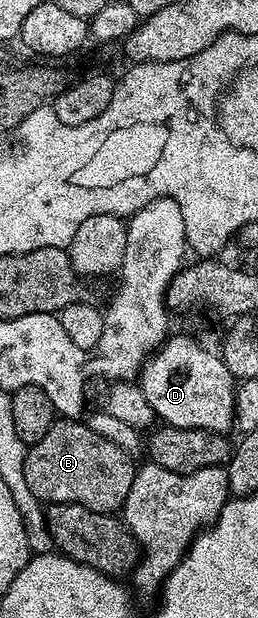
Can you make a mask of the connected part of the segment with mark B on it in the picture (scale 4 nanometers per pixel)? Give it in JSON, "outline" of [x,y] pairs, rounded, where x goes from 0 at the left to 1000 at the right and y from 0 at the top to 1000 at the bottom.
{"outline":[[[217,678],[174,697],[174,710],[105,728],[97,782],[155,814],[310,816],[345,827],[446,833],[473,825],[500,788],[516,788],[531,752],[508,746],[512,735],[469,730],[422,710],[391,710],[318,680]]]}

